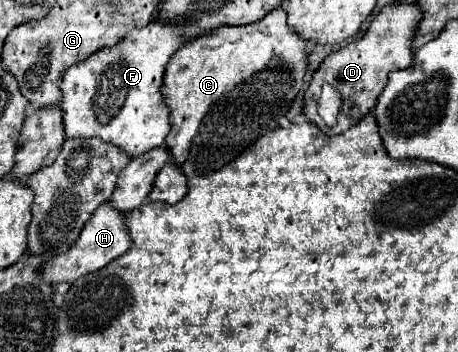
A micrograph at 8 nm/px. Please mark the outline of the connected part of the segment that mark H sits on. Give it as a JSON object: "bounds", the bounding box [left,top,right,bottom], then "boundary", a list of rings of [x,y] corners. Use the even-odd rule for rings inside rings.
{"bounds":[39,202,131,284],"boundary":[[[105,202],[99,206],[99,210],[95,210],[95,214],[87,222],[87,226],[81,230],[79,238],[73,242],[73,246],[67,252],[63,252],[61,256],[47,258],[43,262],[43,266],[39,266],[39,274],[45,282],[51,282],[51,284],[75,282],[77,278],[81,278],[85,274],[101,270],[111,260],[125,254],[129,250],[129,246],[131,246],[131,238],[127,234],[127,226],[125,226],[125,214],[117,212],[115,208],[111,208],[111,204]]]}

